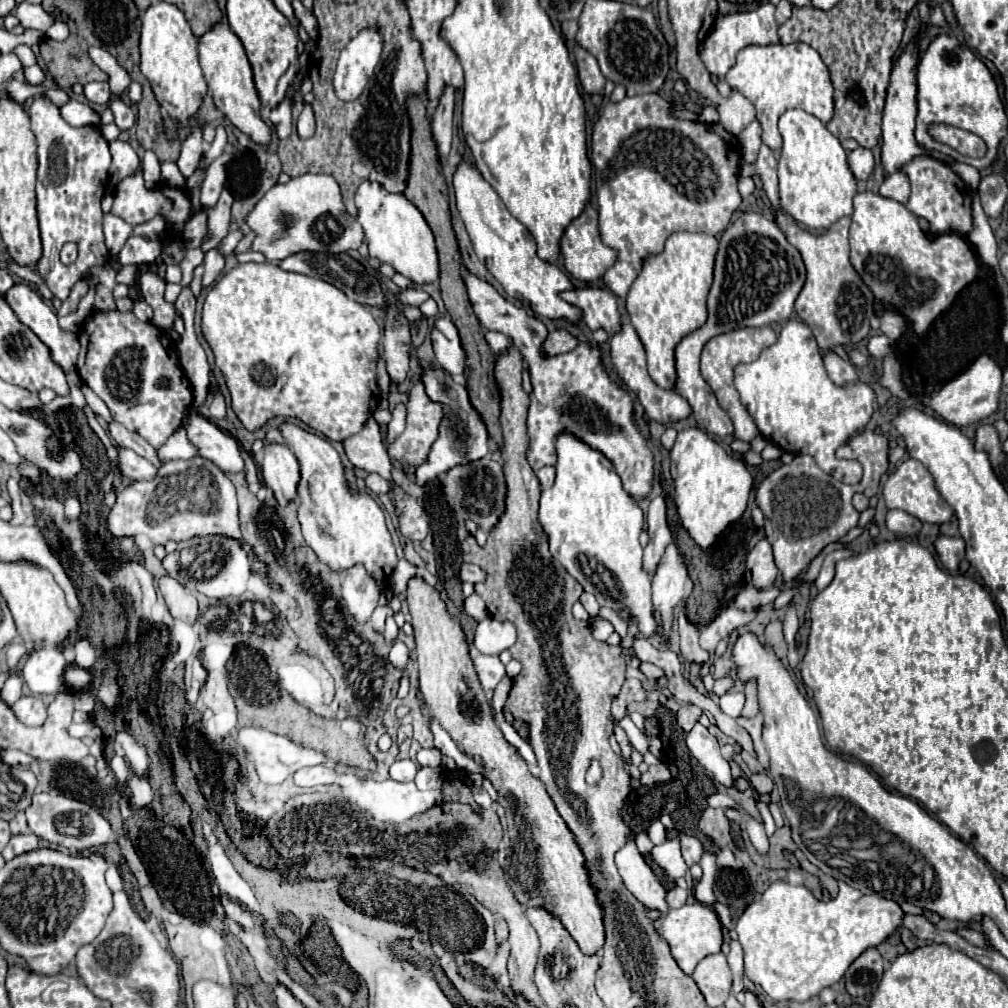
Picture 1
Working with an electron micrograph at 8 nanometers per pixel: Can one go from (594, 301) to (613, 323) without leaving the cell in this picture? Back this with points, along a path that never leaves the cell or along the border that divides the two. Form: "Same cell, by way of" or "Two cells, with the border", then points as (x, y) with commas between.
Same cell, by way of (606, 322)

